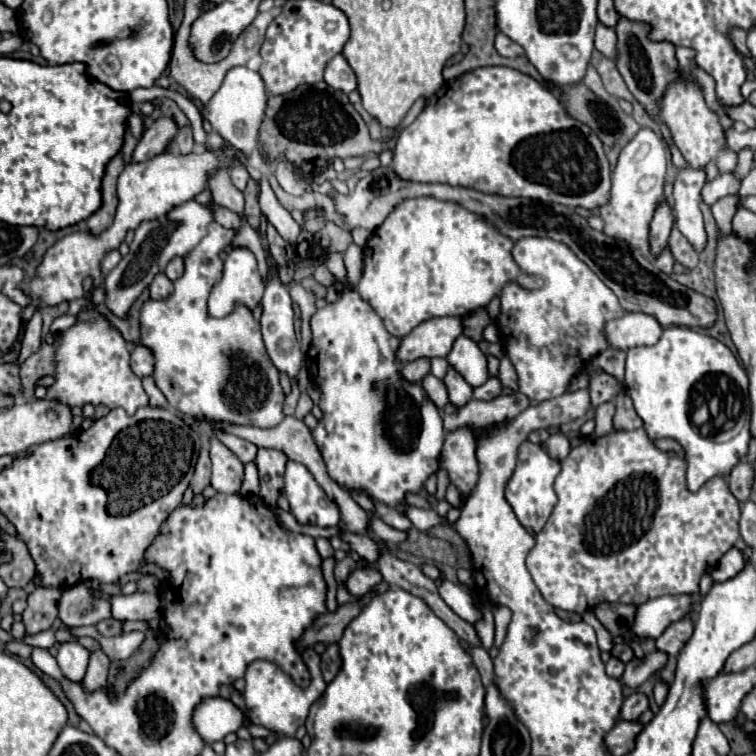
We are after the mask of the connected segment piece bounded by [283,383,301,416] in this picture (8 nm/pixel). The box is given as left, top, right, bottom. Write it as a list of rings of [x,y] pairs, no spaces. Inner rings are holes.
[[[293,383],[291,392],[286,396],[283,403],[283,412],[286,416],[294,414],[300,394],[297,383]]]

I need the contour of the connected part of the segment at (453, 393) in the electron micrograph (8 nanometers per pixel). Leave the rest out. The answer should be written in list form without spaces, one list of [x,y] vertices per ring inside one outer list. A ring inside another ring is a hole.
[[[449,366],[447,376],[445,376],[443,380],[445,380],[445,384],[447,384],[449,402],[451,402],[451,404],[463,406],[463,404],[467,404],[467,400],[471,400],[473,388],[463,380],[463,376],[461,376],[453,366]]]

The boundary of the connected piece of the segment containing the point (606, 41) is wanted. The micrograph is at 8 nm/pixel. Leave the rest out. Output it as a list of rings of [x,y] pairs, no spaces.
[[[597,28],[595,32],[595,48],[607,58],[615,58],[615,30],[613,28]]]

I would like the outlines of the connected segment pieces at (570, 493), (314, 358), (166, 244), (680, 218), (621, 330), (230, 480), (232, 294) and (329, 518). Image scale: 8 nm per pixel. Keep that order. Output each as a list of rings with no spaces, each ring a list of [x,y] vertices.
[[[637,428],[637,430],[613,430],[607,436],[589,436],[579,446],[575,446],[569,452],[569,456],[561,462],[561,472],[555,478],[555,492],[557,492],[559,500],[557,500],[557,504],[555,504],[545,528],[539,534],[535,534],[537,544],[533,546],[533,550],[527,556],[527,568],[529,568],[537,588],[541,590],[543,598],[555,608],[583,614],[587,610],[593,610],[595,604],[601,604],[601,602],[623,602],[623,604],[639,606],[639,604],[645,604],[647,600],[653,600],[653,598],[659,598],[659,596],[665,596],[665,594],[691,594],[691,592],[697,592],[699,590],[699,578],[703,576],[703,572],[713,570],[715,564],[721,560],[721,556],[731,546],[735,546],[735,540],[739,538],[741,510],[739,510],[739,502],[731,494],[729,484],[725,482],[725,478],[713,476],[697,492],[691,492],[687,488],[685,470],[687,470],[687,462],[683,458],[675,456],[675,452],[659,450],[643,428]]]
[[[345,286],[339,300],[325,304],[311,318],[313,340],[307,352],[309,372],[319,392],[319,408],[323,418],[311,430],[315,444],[327,466],[327,474],[345,490],[359,490],[365,496],[405,514],[405,494],[419,494],[425,480],[437,472],[445,428],[441,412],[425,394],[419,382],[409,382],[399,372],[395,356],[401,338],[391,336],[371,306],[359,296],[355,286]]]
[[[189,200],[181,206],[175,206],[161,218],[141,222],[135,230],[133,242],[129,244],[129,254],[123,256],[117,268],[113,268],[105,278],[109,310],[123,318],[129,312],[131,304],[137,300],[137,296],[151,284],[151,280],[159,272],[165,272],[165,266],[171,258],[185,256],[191,248],[195,248],[195,244],[199,244],[199,240],[207,234],[207,226],[211,222],[213,222],[211,202],[199,204],[197,200]]]
[[[685,168],[675,178],[673,190],[673,208],[675,208],[675,224],[679,232],[689,240],[689,244],[701,252],[707,244],[707,232],[703,226],[703,214],[699,210],[701,188],[705,186],[707,176],[705,170]]]
[[[627,312],[623,318],[611,320],[605,326],[605,336],[615,348],[629,350],[633,346],[657,344],[663,334],[663,326],[657,318],[643,312]]]
[[[211,438],[209,454],[213,462],[211,486],[223,494],[237,494],[243,484],[243,462],[217,438]]]
[[[233,248],[225,256],[223,278],[209,296],[209,312],[215,318],[227,316],[237,304],[255,308],[263,296],[263,282],[257,272],[257,260],[247,248]]]
[[[289,460],[285,470],[285,486],[283,496],[289,500],[291,512],[301,524],[317,524],[317,526],[337,526],[339,508],[327,500],[325,492],[319,488],[311,472],[299,464]]]

